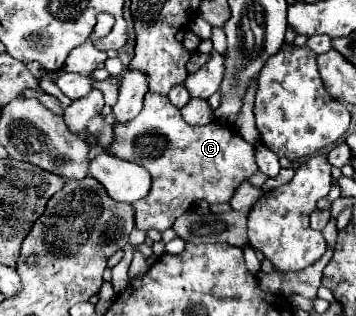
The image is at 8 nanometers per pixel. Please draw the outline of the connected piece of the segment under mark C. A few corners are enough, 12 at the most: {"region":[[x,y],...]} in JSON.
{"region":[[168,97],[114,127],[110,153],[152,175],[136,227],[230,203],[256,171],[236,129],[188,125]]}

